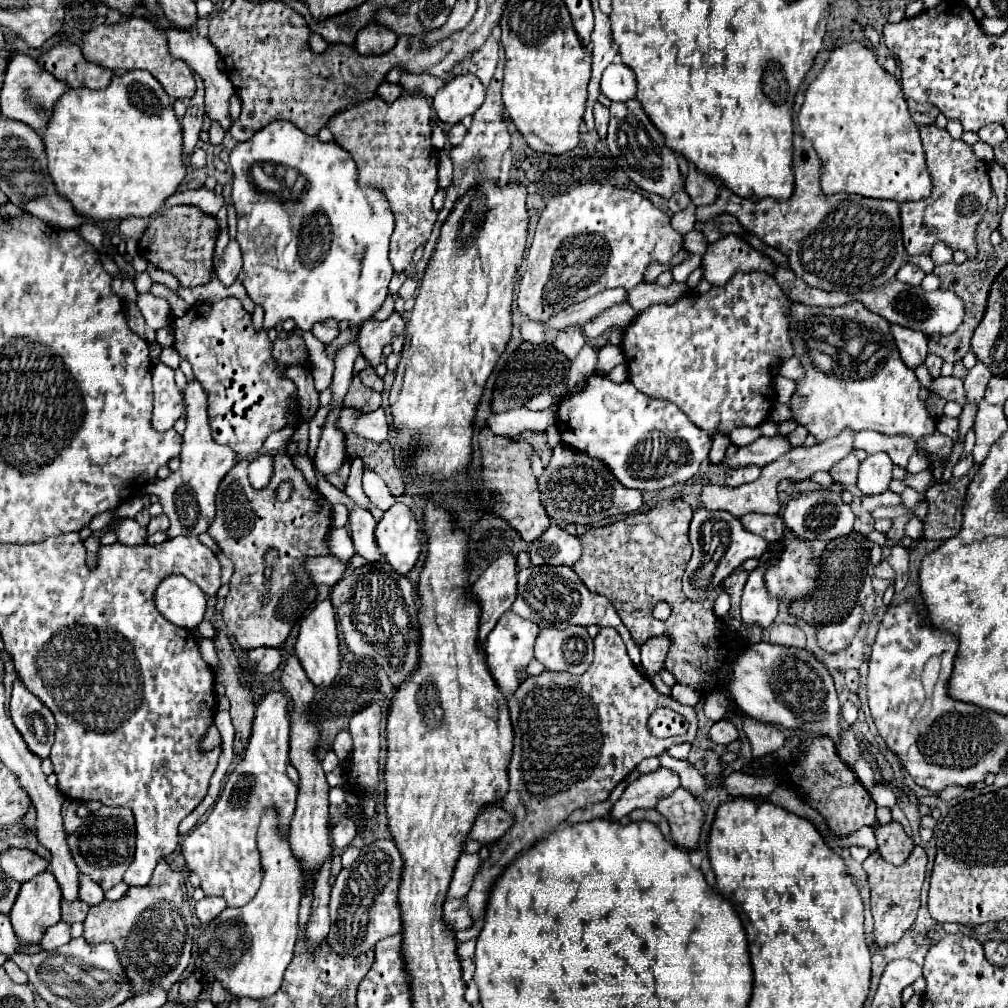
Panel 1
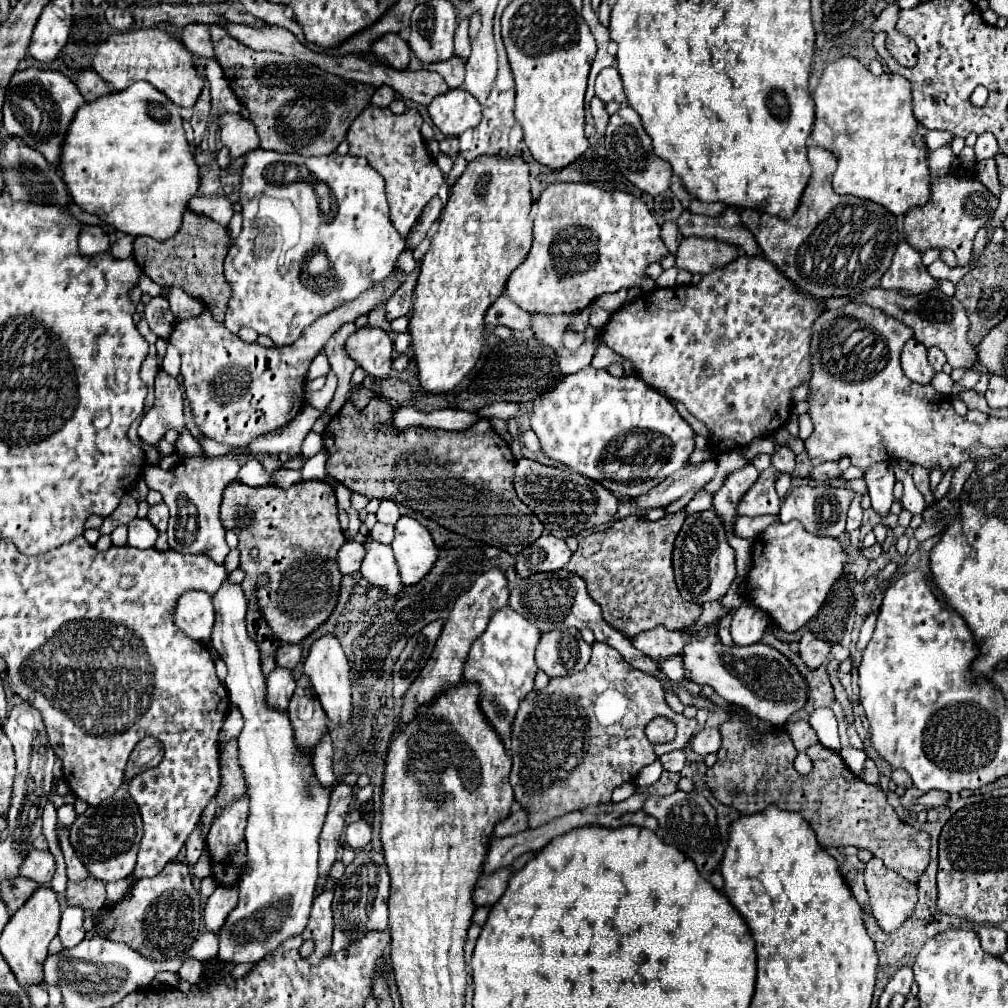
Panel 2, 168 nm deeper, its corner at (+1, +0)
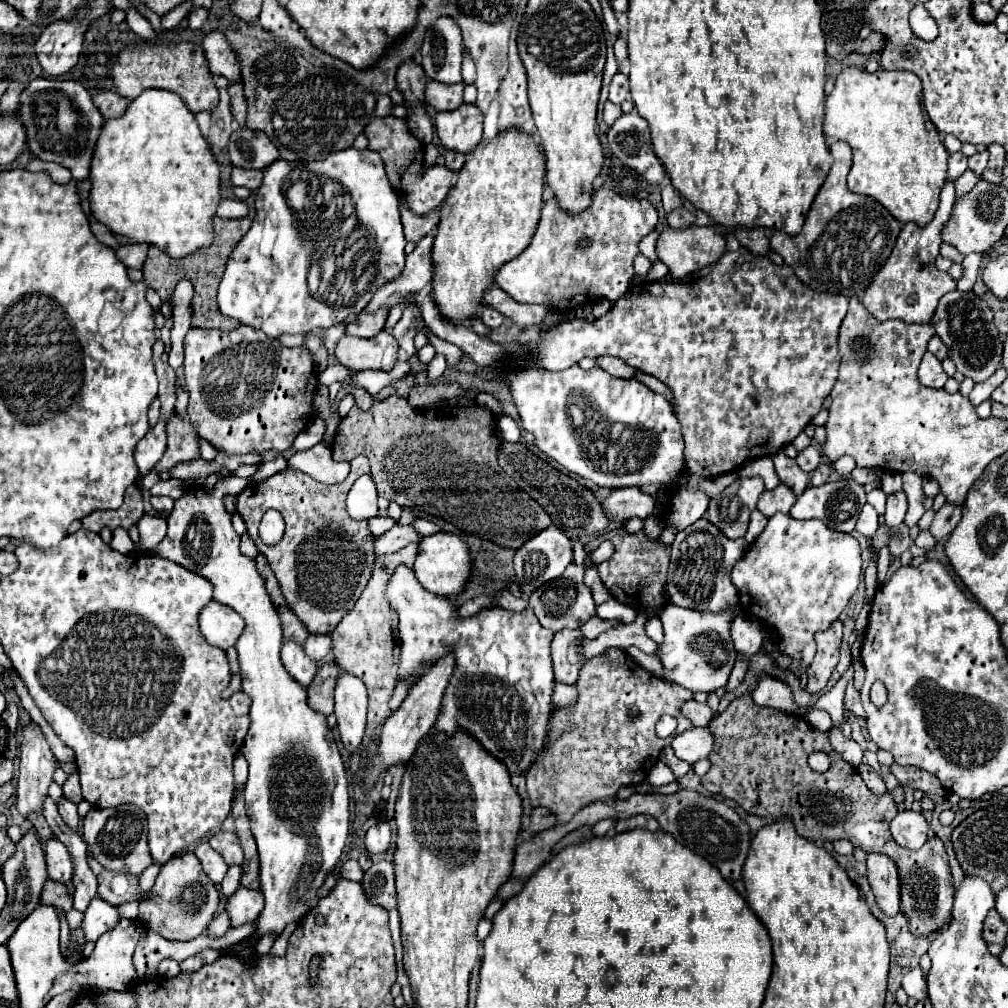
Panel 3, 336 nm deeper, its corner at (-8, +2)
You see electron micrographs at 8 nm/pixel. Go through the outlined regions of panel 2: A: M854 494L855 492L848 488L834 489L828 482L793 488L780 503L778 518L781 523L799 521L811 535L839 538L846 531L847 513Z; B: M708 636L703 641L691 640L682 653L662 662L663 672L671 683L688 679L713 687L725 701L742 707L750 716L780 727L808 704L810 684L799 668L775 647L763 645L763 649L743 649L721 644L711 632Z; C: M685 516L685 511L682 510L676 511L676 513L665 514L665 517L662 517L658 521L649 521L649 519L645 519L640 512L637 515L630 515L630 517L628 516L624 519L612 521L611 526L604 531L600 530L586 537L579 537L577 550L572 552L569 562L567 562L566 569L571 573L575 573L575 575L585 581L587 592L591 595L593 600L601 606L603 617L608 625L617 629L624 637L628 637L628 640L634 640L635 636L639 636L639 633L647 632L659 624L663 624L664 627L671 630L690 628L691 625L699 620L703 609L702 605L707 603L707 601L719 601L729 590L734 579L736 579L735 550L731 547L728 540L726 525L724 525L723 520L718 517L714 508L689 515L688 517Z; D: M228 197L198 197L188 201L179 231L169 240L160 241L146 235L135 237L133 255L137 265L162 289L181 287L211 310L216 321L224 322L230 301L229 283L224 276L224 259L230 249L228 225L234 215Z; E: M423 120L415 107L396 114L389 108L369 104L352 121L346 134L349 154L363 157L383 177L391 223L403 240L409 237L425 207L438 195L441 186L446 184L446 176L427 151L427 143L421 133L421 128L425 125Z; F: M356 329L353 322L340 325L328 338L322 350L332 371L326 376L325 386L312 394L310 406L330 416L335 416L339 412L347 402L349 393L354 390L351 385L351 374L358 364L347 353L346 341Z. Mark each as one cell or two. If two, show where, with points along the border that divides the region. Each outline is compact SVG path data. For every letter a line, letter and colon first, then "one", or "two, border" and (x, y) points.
A: one
B: two, border (681, 654), (683, 666), (687, 670), (687, 678)
C: two, border (686, 517), (673, 543), (672, 571), (679, 594), (683, 598), (696, 602), (701, 606)
D: two, border (188, 207), (190, 210), (210, 216), (227, 228)
E: one
F: two, border (332, 369), (337, 379), (337, 386), (324, 411)

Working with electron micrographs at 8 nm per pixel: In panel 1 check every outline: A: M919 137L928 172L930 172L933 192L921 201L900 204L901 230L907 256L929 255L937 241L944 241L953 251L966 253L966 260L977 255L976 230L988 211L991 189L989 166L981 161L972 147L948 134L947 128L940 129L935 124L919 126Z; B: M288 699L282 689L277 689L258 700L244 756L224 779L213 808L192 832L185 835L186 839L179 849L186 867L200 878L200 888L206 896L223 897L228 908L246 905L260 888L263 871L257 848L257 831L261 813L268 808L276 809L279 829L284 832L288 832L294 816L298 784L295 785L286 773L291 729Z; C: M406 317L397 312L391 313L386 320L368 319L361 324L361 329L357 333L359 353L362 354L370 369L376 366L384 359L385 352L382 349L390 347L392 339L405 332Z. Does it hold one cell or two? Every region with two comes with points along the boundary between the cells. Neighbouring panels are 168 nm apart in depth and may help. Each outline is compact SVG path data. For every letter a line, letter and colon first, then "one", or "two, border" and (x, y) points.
A: one
B: one
C: one

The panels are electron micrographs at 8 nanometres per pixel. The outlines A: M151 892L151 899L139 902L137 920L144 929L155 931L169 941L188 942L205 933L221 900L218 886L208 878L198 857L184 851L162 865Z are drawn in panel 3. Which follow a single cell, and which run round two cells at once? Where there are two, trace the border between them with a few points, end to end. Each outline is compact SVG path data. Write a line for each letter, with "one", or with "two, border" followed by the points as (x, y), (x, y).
A: one

